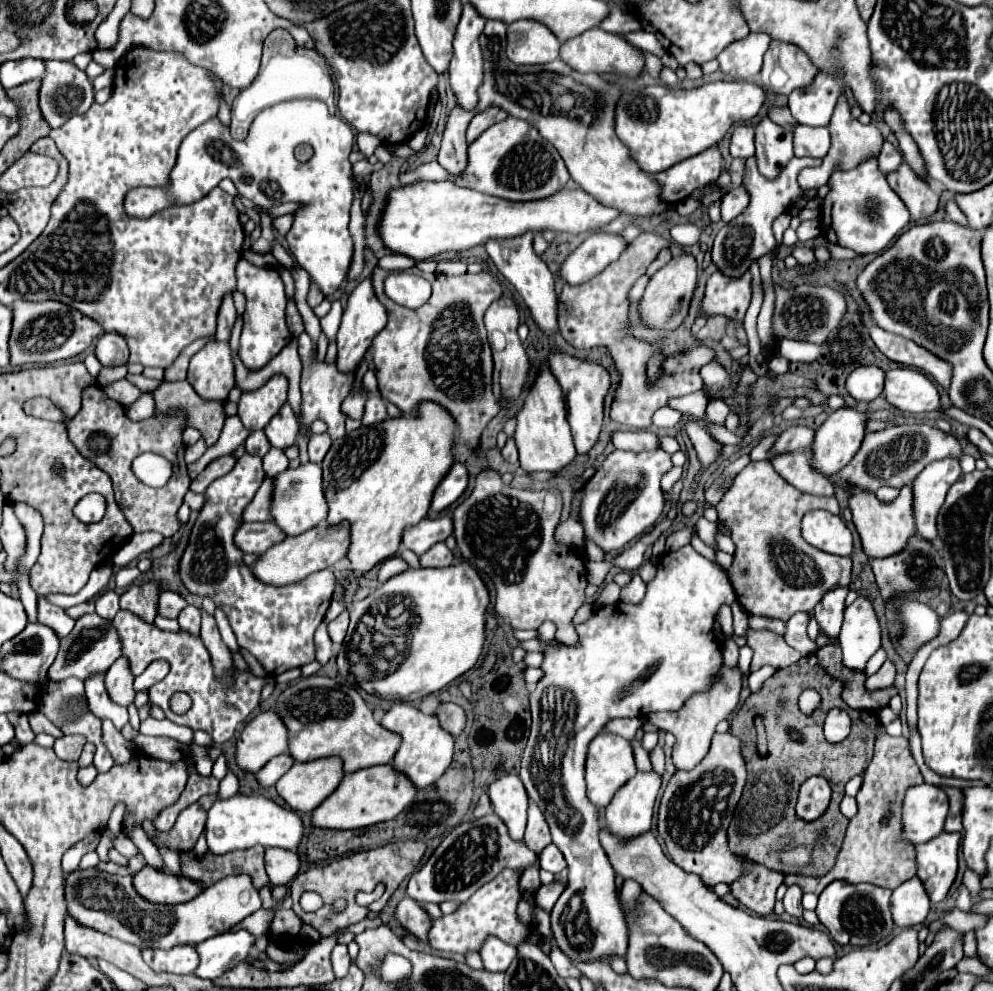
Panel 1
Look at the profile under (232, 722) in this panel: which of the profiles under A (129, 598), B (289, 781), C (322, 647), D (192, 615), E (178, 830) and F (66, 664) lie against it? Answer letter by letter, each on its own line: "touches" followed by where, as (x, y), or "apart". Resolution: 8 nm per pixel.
A: touches (137, 615)
B: apart
C: apart
D: touches (189, 631)
E: apart
F: touches (118, 637)

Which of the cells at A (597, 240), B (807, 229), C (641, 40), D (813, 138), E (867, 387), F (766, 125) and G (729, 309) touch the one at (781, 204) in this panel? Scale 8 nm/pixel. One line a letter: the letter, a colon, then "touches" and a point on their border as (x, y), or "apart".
A: apart
B: apart
C: apart
D: touches (808, 156)
E: apart
F: touches (766, 176)
G: touches (732, 277)

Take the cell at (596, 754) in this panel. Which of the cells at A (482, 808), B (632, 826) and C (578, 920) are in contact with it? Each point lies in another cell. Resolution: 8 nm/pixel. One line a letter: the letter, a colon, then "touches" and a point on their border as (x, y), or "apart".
A: apart
B: touches (618, 788)
C: touches (584, 774)

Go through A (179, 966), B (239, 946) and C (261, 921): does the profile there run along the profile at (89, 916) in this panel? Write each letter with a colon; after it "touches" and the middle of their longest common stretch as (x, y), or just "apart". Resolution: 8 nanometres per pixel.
A: touches (169, 948)
B: touches (211, 936)
C: touches (243, 919)

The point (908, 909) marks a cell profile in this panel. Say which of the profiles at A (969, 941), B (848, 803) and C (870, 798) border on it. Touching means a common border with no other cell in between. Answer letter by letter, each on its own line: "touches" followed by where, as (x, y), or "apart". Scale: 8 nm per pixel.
A: apart
B: apart
C: touches (904, 882)

